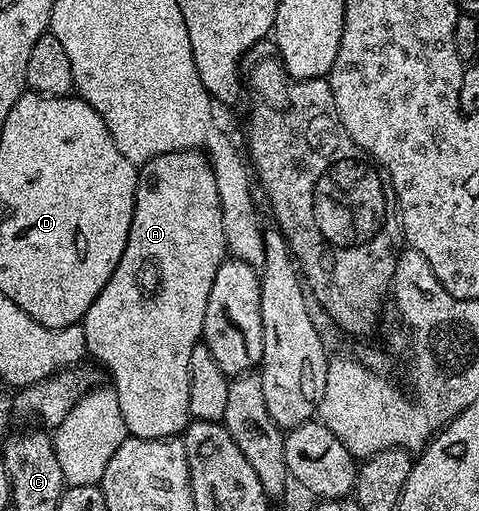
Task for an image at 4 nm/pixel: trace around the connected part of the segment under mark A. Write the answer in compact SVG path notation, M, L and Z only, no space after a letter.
M182 149L176 153L162 153L151 161L145 162L138 170L139 182L135 188L135 206L133 207L133 223L129 227L129 239L125 243L125 251L121 255L121 263L109 275L109 283L101 287L101 295L93 299L89 311L85 311L81 322L85 331L87 353L95 356L105 368L111 372L110 384L117 395L117 403L121 403L121 419L125 419L128 434L141 439L161 439L162 437L178 438L186 430L192 420L189 411L189 359L193 355L193 347L200 344L205 323L205 306L209 303L209 290L213 288L213 279L217 275L217 267L228 256L221 215L221 199L217 195L217 179L211 169L206 153L194 149Z

